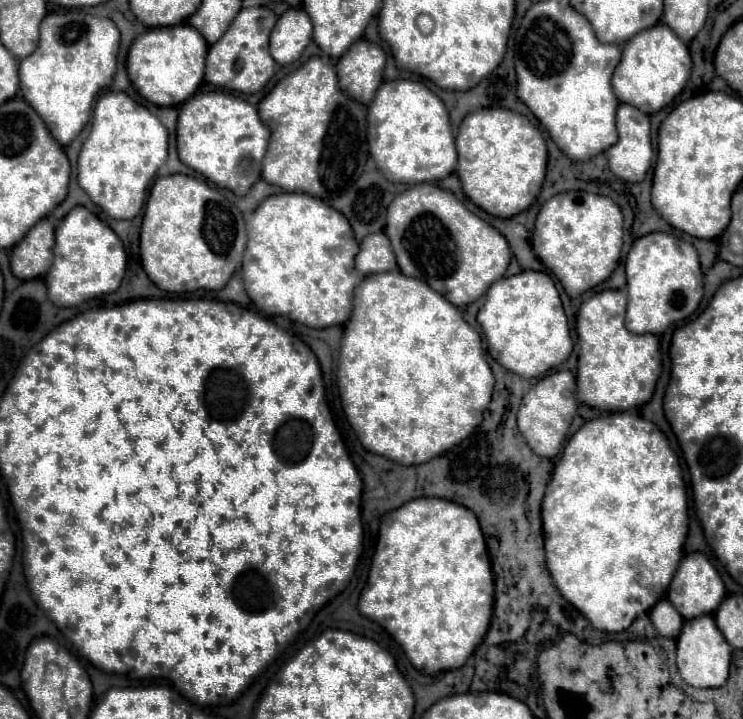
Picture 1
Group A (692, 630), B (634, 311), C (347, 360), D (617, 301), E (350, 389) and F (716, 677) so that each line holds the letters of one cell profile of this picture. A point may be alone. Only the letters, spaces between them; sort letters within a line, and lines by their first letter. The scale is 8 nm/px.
A F
B
C E
D

